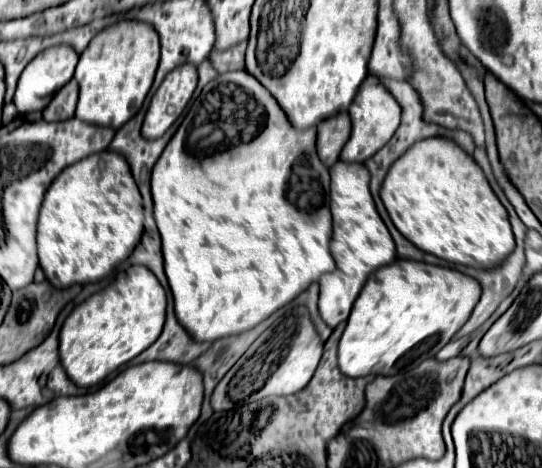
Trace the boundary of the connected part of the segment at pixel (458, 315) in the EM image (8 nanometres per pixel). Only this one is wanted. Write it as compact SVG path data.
M397 258L395 262L381 266L367 278L347 320L347 328L339 342L341 372L351 378L367 374L397 374L399 360L401 360L401 370L419 366L419 362L433 358L461 330L461 326L471 316L471 310L477 306L479 294L481 286L475 278L451 268L433 266L417 260L403 260L403 258Z

